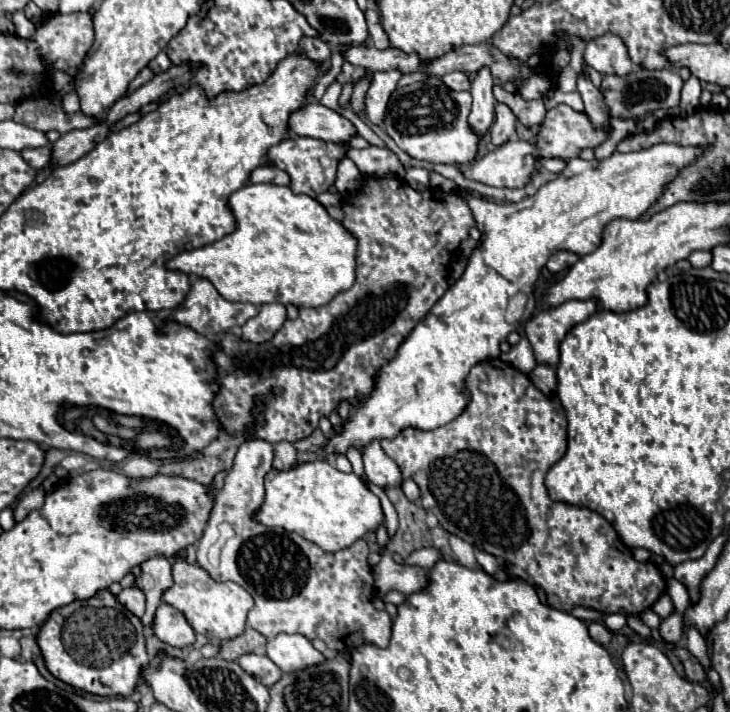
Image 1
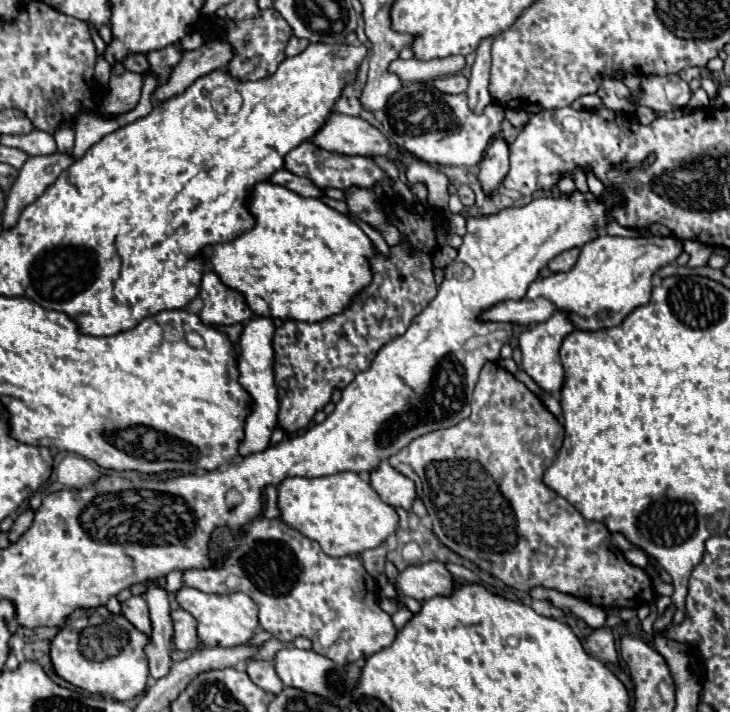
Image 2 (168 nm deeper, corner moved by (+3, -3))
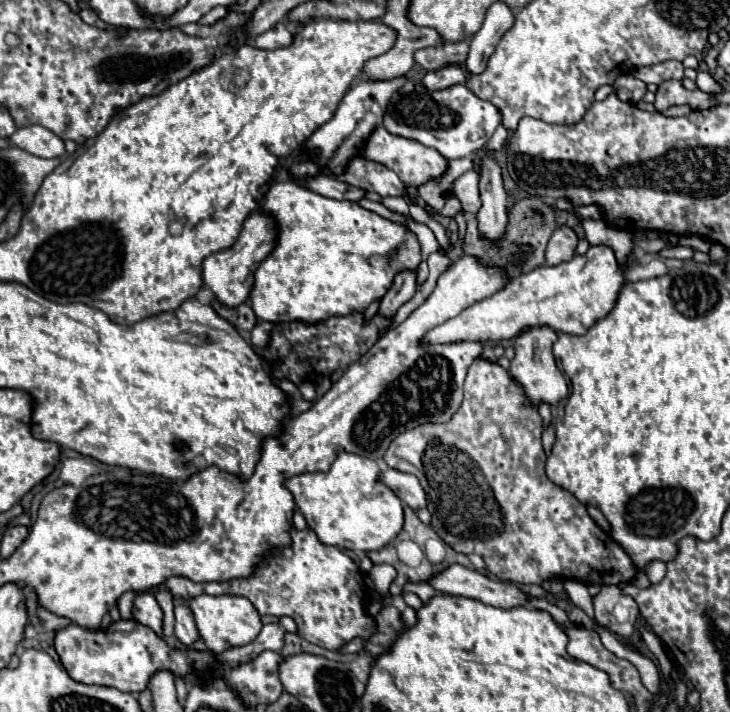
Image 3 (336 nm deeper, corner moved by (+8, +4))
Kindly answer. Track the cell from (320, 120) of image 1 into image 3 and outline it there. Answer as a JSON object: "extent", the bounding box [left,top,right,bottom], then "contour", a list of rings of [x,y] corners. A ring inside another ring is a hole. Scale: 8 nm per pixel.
{"extent":[361,125,447,187],"contour":[[[383,125],[373,129],[373,133],[369,135],[369,141],[365,141],[365,153],[361,153],[361,155],[365,159],[377,161],[377,163],[389,167],[391,171],[395,171],[401,177],[401,181],[405,181],[405,185],[413,185],[413,187],[419,187],[427,179],[441,175],[445,171],[445,167],[447,167],[447,159],[441,157],[435,149],[425,147],[425,145],[413,141],[413,139],[391,135]]]}

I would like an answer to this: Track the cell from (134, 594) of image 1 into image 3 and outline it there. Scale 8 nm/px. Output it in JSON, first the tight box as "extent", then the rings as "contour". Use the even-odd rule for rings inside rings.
{"extent":[133,591,163,635],"contour":[[[151,591],[137,593],[133,601],[133,619],[143,623],[145,627],[151,627],[157,635],[161,635],[161,625],[163,625],[163,611],[159,603],[155,601]]]}

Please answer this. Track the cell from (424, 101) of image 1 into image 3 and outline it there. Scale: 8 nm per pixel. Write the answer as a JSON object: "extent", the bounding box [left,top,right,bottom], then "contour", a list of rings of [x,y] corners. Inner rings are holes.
{"extent":[383,81,501,159],"contour":[[[405,81],[405,85],[393,93],[383,117],[383,125],[389,133],[433,147],[445,159],[459,159],[477,153],[491,139],[499,123],[501,113],[497,113],[497,107],[469,93],[465,85],[429,91],[419,81]]]}

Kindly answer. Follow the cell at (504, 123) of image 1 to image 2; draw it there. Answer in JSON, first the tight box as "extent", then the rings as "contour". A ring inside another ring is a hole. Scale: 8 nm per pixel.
{"extent":[478,136,508,196],"contour":[[[498,136],[498,138],[494,138],[484,160],[480,162],[478,180],[480,180],[484,194],[488,194],[488,196],[496,194],[496,190],[502,184],[502,180],[506,178],[506,174],[508,174],[508,144]]]}

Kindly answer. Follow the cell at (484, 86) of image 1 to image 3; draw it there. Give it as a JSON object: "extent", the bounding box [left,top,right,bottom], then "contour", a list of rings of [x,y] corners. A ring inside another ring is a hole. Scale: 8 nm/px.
{"extent":[465,5,513,73],"contour":[[[491,5],[485,13],[485,21],[481,29],[471,39],[469,57],[465,61],[469,73],[483,73],[489,57],[493,55],[493,49],[497,47],[497,41],[503,37],[503,33],[513,25],[513,11],[507,5]]]}

